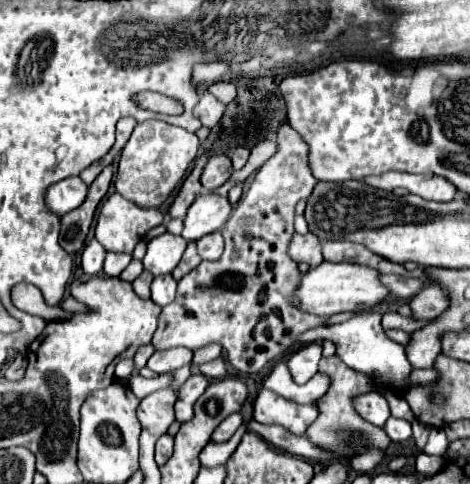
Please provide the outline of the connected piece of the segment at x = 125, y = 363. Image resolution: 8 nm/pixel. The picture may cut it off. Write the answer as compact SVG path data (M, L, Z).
M121 360L115 368L115 378L117 380L129 380L131 378L131 370L133 370L133 360Z

